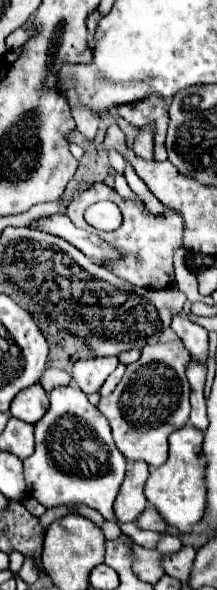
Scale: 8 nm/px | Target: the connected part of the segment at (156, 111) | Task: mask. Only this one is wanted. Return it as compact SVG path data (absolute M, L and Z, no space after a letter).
M150 97L150 101L138 101L134 105L120 105L118 115L138 129L150 125L154 129L154 161L166 159L164 137L168 127L168 113L160 97Z

